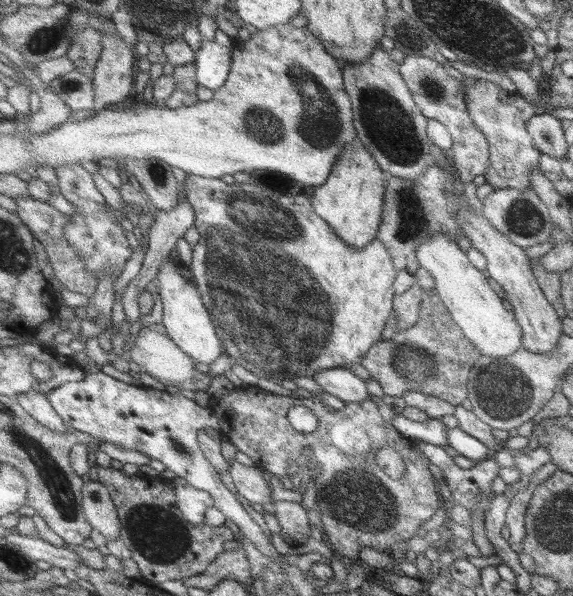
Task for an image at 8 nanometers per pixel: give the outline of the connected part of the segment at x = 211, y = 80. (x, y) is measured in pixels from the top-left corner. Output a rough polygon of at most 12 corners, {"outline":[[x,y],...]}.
{"outline":[[214,39],[196,53],[199,85],[217,91],[230,79],[233,47]]}

